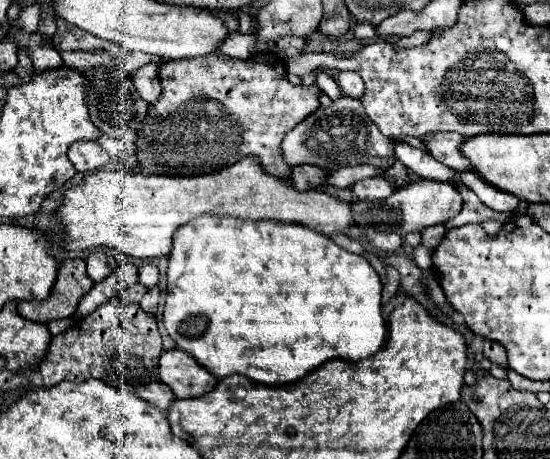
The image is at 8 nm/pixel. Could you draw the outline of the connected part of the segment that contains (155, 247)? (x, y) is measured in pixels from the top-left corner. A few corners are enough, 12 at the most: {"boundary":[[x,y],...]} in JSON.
{"boundary":[[242,158],[206,176],[96,172],[58,216],[80,250],[168,256],[200,214],[354,226]]}

